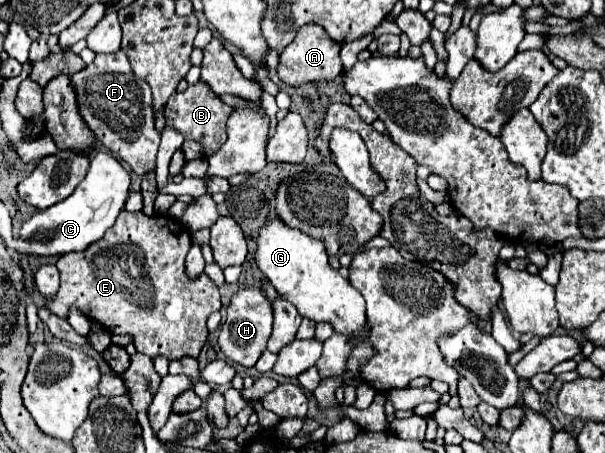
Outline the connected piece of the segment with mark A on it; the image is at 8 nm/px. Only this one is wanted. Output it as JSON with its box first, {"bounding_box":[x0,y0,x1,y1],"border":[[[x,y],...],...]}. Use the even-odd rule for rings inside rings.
{"bounding_box":[278,24,342,86],"border":[[[304,24],[296,38],[280,52],[278,62],[278,76],[282,82],[290,86],[310,84],[318,80],[334,80],[342,72],[342,60],[340,60],[340,44],[336,44],[326,30],[322,30],[318,24]]]}

